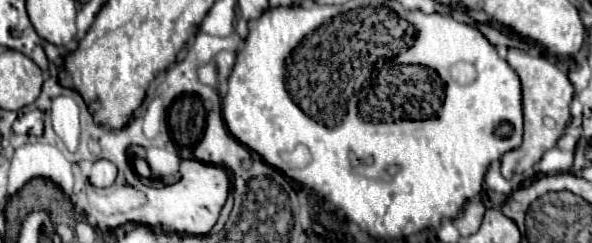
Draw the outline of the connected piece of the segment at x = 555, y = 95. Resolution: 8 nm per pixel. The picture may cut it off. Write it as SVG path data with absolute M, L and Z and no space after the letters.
M509 49L507 63L517 71L523 87L523 113L525 113L525 135L519 149L507 151L501 157L501 173L505 179L511 179L517 173L523 173L531 169L547 149L551 149L557 139L561 137L563 129L567 127L567 121L571 117L569 105L573 99L573 83L569 77L553 63L549 63L543 57L531 57L529 53L521 49Z

